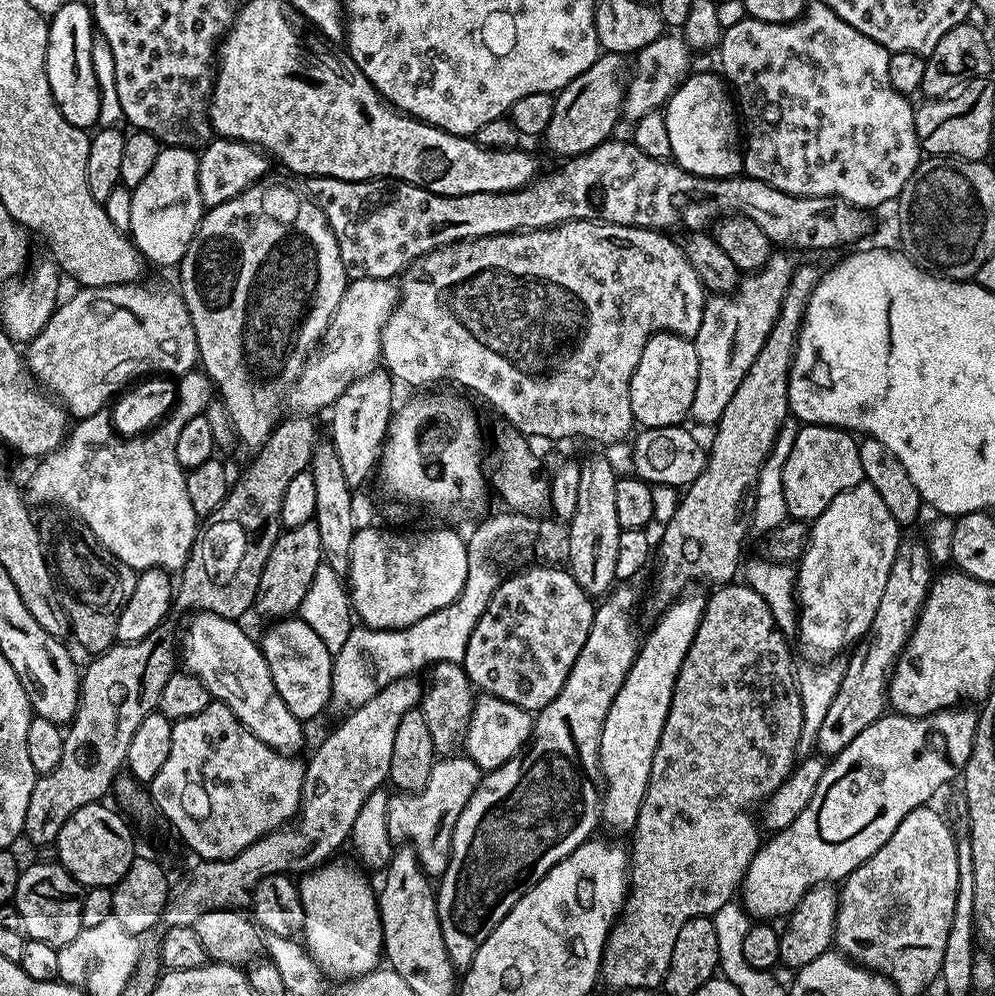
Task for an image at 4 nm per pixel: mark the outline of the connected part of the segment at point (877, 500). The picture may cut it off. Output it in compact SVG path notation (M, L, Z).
M867 482L854 486L826 510L818 519L811 521L808 530L808 545L795 565L796 603L798 615L796 632L800 636L800 644L812 656L828 656L831 652L851 649L863 640L870 630L870 622L874 622L874 614L878 614L878 602L882 602L882 590L886 590L886 578L890 578L890 566L894 566L894 558L900 549L902 526L890 514L886 502L878 495L878 490Z

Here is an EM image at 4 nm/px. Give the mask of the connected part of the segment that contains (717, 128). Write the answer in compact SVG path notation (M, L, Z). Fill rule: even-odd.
M715 71L695 72L680 81L680 85L662 109L666 131L670 134L671 159L690 174L704 176L708 180L724 180L727 176L739 176L744 170L742 128L738 123L738 108L730 95L729 85Z

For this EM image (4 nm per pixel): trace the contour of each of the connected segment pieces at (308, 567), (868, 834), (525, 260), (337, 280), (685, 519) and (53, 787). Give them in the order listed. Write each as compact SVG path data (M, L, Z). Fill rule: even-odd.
M315 519L297 528L284 528L270 550L270 558L266 558L262 582L258 582L255 615L269 616L269 621L275 622L299 613L302 598L306 598L306 590L310 590L310 582L314 582L314 574L318 574L318 566L323 559L322 538Z
M971 707L945 708L943 712L931 712L928 716L879 716L846 746L846 750L831 757L822 782L818 782L818 790L814 790L814 798L806 802L806 810L802 810L790 826L768 838L772 840L765 839L746 870L742 897L745 910L756 916L752 918L768 922L773 919L771 916L787 917L817 884L831 885L847 880L855 868L886 846L890 834L898 830L902 818L906 818L910 810L925 807L943 784L950 783L955 776L957 779L970 758L976 737L978 716L968 708Z
M570 220L564 224L554 225L551 228L530 229L528 231L508 232L496 236L478 237L475 240L466 240L459 244L447 244L438 250L434 250L425 256L419 256L412 261L407 268L404 269L398 280L398 299L396 307L393 308L391 314L388 315L386 326L382 330L382 342L380 343L380 354L382 357L383 367L386 369L393 381L409 384L410 387L416 388L412 390L420 390L423 384L436 384L439 380L453 380L456 384L461 384L464 388L469 388L472 392L477 392L484 400L489 400L498 411L501 412L503 419L507 423L514 425L515 428L523 436L535 438L541 436L544 440L560 440L563 436L581 436L584 440L597 440L600 446L607 446L616 441L623 441L626 434L631 428L634 428L632 411L630 410L630 378L634 374L634 370L638 366L638 358L642 358L642 350L646 346L646 342L655 332L673 332L679 336L695 338L698 334L698 326L702 326L702 310L704 309L704 301L706 299L706 289L704 284L698 278L698 274L694 274L694 266L690 266L690 262L686 258L683 247L679 243L676 244L663 231L655 228L636 228L634 225L618 225L613 223L601 223L599 220Z
M261 182L252 184L242 194L222 202L218 206L208 208L200 220L192 241L178 265L180 271L180 284L178 291L184 297L188 313L194 326L194 334L200 351L199 367L206 373L212 382L213 389L218 393L218 400L224 404L228 412L229 422L235 432L235 439L251 450L259 450L268 441L268 436L276 428L281 419L280 404L288 399L288 391L292 384L304 371L308 357L312 355L324 331L328 329L330 318L334 310L338 310L338 302L342 302L342 294L350 281L342 266L342 254L338 250L338 242L328 225L326 214L303 191L295 192L288 184L268 184Z
M801 263L796 271L793 272L792 277L790 278L790 286L786 290L786 298L782 298L782 310L778 314L778 318L774 322L774 326L770 330L770 334L762 346L762 350L758 350L758 358L754 358L754 366L750 366L746 378L742 378L738 390L734 390L734 398L730 398L730 406L726 406L726 410L722 410L722 418L714 426L713 432L716 433L712 436L712 448L710 444L710 447L707 449L708 460L704 463L702 474L698 474L698 478L694 478L694 482L683 489L674 516L670 518L668 524L663 525L662 532L664 533L660 536L660 544L658 540L658 551L654 556L654 568L656 564L656 586L652 590L652 597L648 600L649 606L654 610L653 613L659 614L663 612L665 608L669 608L669 606L672 605L673 600L675 600L685 588L695 585L697 582L703 582L705 585L712 584L711 586L719 586L735 581L737 579L736 571L738 571L739 568L741 571L742 560L740 564L740 551L744 548L744 535L746 535L747 532L750 532L750 505L754 500L756 483L758 482L760 471L766 462L766 458L772 453L772 447L778 438L780 427L783 426L785 420L789 419L790 416L790 409L788 406L788 375L792 369L792 360L796 356L796 344L800 340L800 327L804 321L806 306L810 302L810 294L814 290L817 279L818 272L815 272L815 270L808 264Z
M161 626L133 644L113 643L111 648L89 660L92 661L89 662L88 669L83 669L80 677L80 704L70 721L70 727L64 732L62 762L58 762L54 770L37 775L36 785L30 794L30 806L26 806L23 835L26 840L28 836L32 844L55 845L58 834L62 834L62 826L66 826L66 818L70 818L74 810L82 810L82 806L103 801L104 795L113 791L125 767L127 750L133 741L134 732L147 715L157 711L162 686L166 686L166 678L177 671L178 644L174 636L172 640L168 626Z

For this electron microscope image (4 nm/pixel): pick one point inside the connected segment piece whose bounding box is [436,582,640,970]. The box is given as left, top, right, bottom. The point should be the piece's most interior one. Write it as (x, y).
(527, 815)

